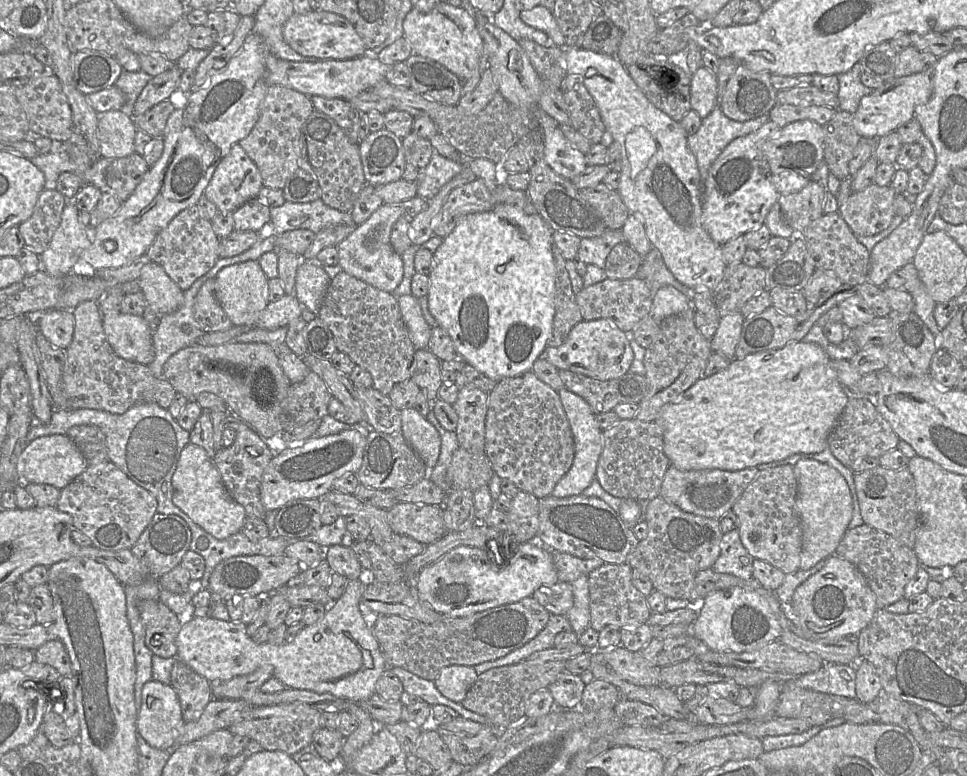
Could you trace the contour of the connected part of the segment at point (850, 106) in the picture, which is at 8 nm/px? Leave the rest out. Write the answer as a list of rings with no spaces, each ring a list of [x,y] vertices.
[[[856,63],[849,71],[839,74],[839,99],[838,109],[854,114],[859,106],[861,98],[871,94],[874,89],[862,84],[860,76],[863,70],[859,63]]]

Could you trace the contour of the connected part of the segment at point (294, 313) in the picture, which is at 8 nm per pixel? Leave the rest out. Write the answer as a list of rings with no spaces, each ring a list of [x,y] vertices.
[[[285,294],[275,302],[269,302],[254,327],[273,330],[288,326],[291,321],[301,316],[301,304],[292,295]]]

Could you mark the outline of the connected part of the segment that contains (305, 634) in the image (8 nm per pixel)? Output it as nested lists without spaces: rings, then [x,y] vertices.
[[[361,577],[360,579],[349,580],[345,592],[336,602],[328,605],[328,609],[325,615],[318,620],[314,625],[306,626],[305,629],[298,634],[294,640],[290,642],[284,642],[282,644],[271,644],[269,642],[264,644],[257,644],[253,641],[252,637],[248,636],[247,634],[247,625],[243,623],[236,623],[233,621],[223,621],[216,618],[200,618],[195,617],[188,623],[182,625],[181,630],[176,637],[176,645],[177,645],[177,658],[184,662],[188,667],[190,667],[194,672],[199,674],[200,676],[204,677],[210,683],[218,683],[223,681],[228,681],[234,677],[247,675],[259,667],[265,664],[270,664],[273,666],[273,677],[280,680],[286,688],[293,688],[293,689],[304,689],[314,691],[316,693],[330,693],[334,696],[340,698],[349,698],[352,700],[364,700],[369,698],[375,693],[375,685],[379,677],[383,674],[383,672],[387,669],[387,664],[385,659],[382,655],[379,642],[373,634],[373,627],[378,618],[378,613],[374,613],[372,611],[366,611],[363,607],[363,600],[361,599],[364,588],[366,585],[366,578]]]

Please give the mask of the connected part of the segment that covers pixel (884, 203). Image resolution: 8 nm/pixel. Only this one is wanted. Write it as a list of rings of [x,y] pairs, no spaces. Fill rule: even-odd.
[[[875,183],[852,192],[839,206],[838,213],[854,235],[873,236],[886,229],[896,215],[894,199],[897,192]]]

